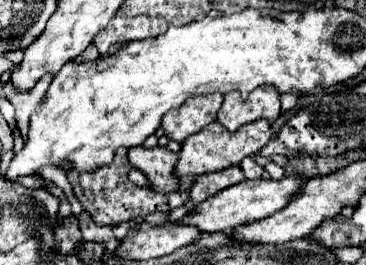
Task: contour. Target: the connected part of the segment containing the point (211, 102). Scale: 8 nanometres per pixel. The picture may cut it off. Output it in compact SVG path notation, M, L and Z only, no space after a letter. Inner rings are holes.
M220 92L188 98L186 104L164 116L162 128L166 130L166 136L170 140L182 142L188 136L200 132L206 124L216 120L218 110L222 108L222 100L224 98Z

